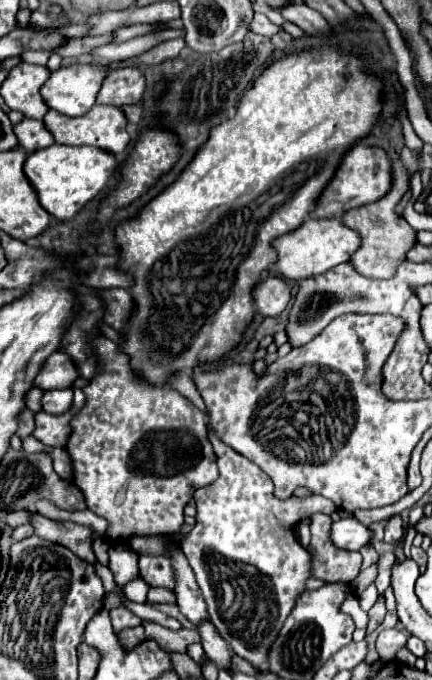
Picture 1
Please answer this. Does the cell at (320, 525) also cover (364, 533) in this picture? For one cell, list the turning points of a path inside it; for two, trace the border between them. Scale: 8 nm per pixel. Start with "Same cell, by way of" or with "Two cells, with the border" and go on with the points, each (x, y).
Two cells, with the border (333, 521), (332, 527), (330, 528), (330, 542), (332, 542), (332, 544), (336, 546), (336, 548), (341, 548), (342, 550), (359, 551)

